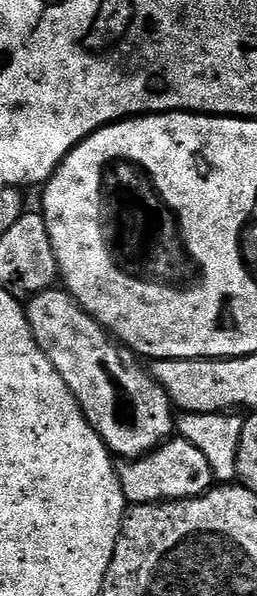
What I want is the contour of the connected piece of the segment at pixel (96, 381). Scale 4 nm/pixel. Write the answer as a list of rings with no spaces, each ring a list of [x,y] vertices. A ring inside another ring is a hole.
[[[60,287],[37,293],[36,296],[27,298],[26,312],[38,347],[44,352],[46,359],[54,363],[54,371],[58,371],[58,375],[66,379],[66,387],[70,387],[74,399],[78,399],[90,427],[94,427],[97,435],[104,440],[109,453],[120,459],[135,459],[149,453],[157,445],[164,444],[173,436],[174,406],[166,391],[162,391],[162,387],[147,368],[140,369],[141,362],[129,356],[116,338],[85,311],[71,293]]]

